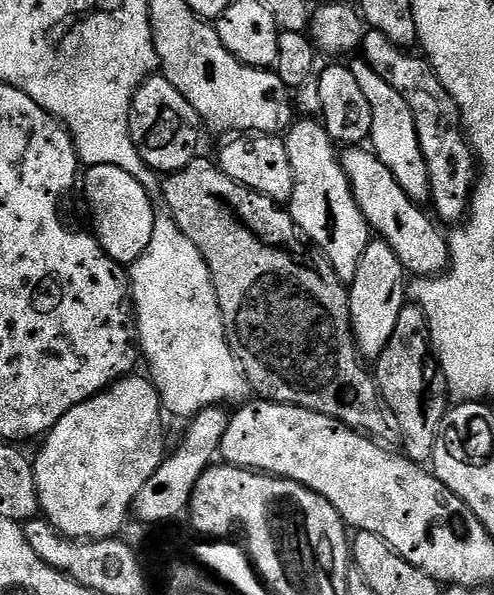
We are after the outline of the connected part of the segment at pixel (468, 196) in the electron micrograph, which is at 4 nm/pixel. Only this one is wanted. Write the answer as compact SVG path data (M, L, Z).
M368 29L365 32L362 59L367 65L374 67L374 71L378 71L378 75L382 75L382 79L386 79L386 83L390 83L390 87L394 87L394 91L398 91L402 99L406 99L410 111L414 111L418 143L422 147L422 159L426 159L426 171L430 175L431 212L445 226L448 224L448 227L463 222L472 203L478 162L468 143L468 134L464 132L460 108L454 103L446 87L442 87L436 70L428 60L420 55L415 57L407 48L390 43L390 39L382 35L382 31Z

